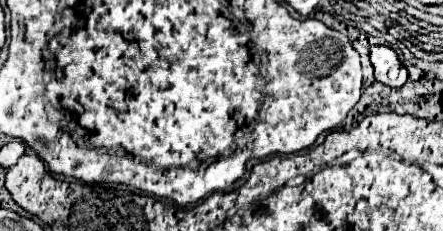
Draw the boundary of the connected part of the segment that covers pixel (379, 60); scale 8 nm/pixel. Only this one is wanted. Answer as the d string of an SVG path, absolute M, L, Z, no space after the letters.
M371 47L369 57L379 83L399 89L407 81L407 69L399 63L399 57L391 47Z

